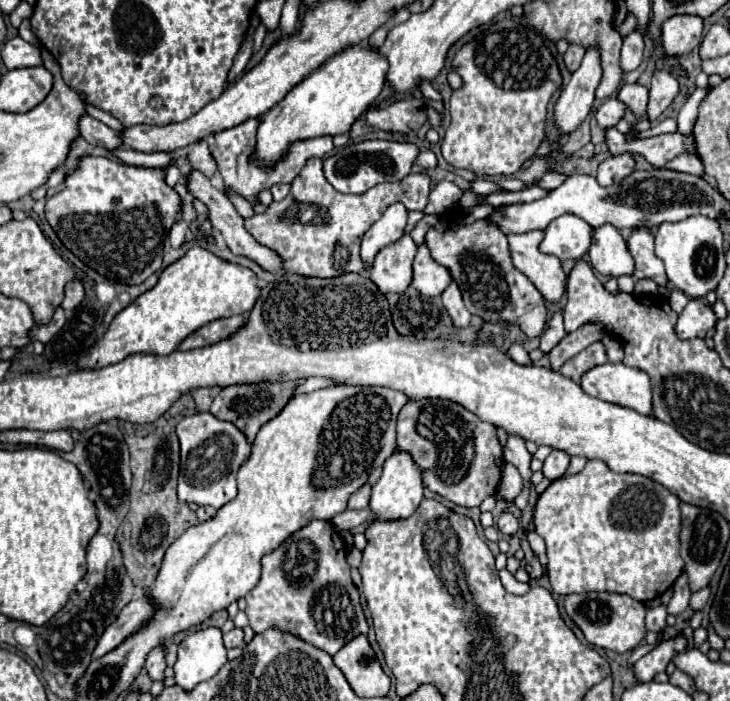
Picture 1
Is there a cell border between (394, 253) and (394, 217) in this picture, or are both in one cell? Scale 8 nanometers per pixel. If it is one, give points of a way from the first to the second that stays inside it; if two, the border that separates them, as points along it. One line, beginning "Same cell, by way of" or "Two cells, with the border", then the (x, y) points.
Two cells, with the border (369, 274), (377, 254), (383, 248), (389, 246), (389, 244), (394, 244), (404, 235)

